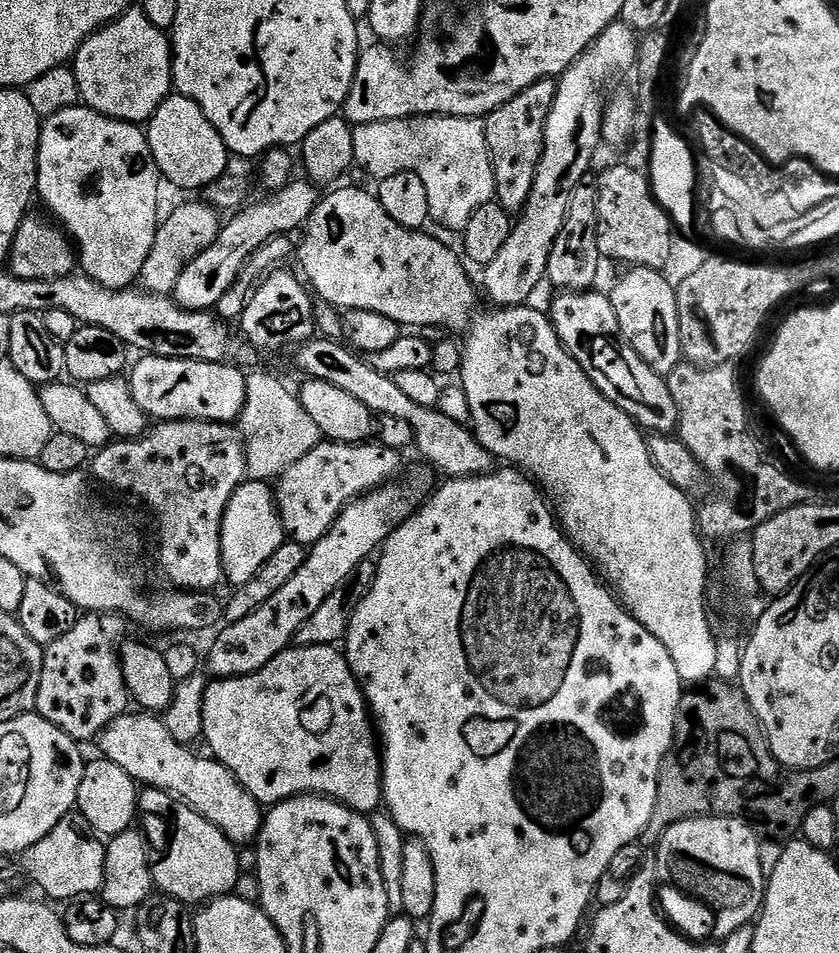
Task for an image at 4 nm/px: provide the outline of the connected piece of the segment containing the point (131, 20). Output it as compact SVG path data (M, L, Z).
M140 6L129 8L88 37L70 67L76 74L80 99L87 107L128 124L143 125L151 120L158 106L174 92L169 33L154 26Z

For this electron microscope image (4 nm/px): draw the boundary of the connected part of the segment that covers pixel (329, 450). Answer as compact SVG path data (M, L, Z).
M322 442L306 458L298 458L294 466L290 466L274 484L274 499L276 509L280 512L280 521L284 527L285 537L291 543L311 546L317 544L322 537L334 526L340 517L340 512L351 500L371 492L381 484L389 483L392 476L400 468L401 453L379 442L365 442L362 444L337 444L335 442Z

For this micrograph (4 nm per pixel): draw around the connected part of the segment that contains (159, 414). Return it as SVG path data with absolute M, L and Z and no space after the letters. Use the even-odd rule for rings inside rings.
M147 354L139 357L140 361L133 363L130 368L130 383L134 402L144 413L156 422L165 420L205 420L215 424L232 424L239 421L240 411L244 409L246 398L247 375L235 368L235 363L211 364L210 362L198 362L186 358L162 358Z

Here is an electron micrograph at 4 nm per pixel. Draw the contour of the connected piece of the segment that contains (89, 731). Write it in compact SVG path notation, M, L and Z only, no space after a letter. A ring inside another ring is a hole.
M84 614L77 619L67 634L62 634L58 642L44 648L42 662L42 678L38 682L38 698L36 699L35 715L46 718L58 730L77 742L95 741L110 722L125 715L129 711L130 697L126 690L126 682L122 678L122 668L118 649L126 639L124 633L125 617L115 614Z

